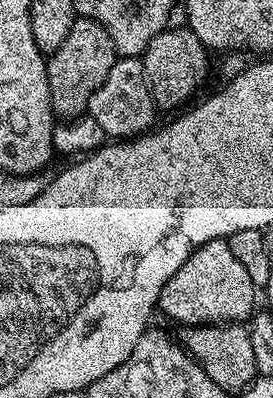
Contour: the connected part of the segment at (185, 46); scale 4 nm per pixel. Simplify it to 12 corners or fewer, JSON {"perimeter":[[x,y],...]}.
{"perimeter":[[169,26],[142,59],[157,109],[203,86],[209,49],[187,26]]}

